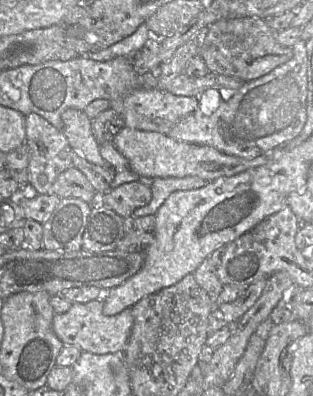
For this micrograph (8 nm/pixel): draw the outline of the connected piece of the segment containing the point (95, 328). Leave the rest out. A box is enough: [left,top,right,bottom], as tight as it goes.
[52,299,134,355]

